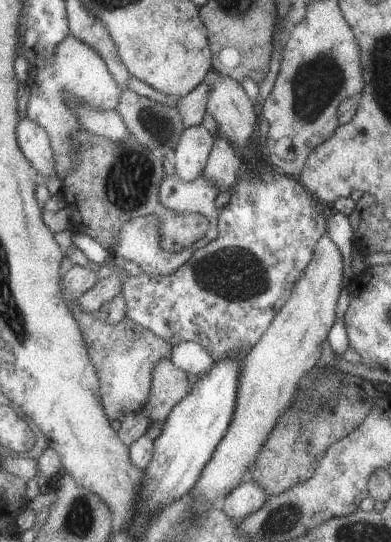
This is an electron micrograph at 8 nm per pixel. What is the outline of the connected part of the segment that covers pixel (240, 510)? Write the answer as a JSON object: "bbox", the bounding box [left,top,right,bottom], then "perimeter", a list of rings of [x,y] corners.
{"bbox":[221,479,267,519],"perimeter":[[[245,479],[224,496],[221,510],[227,518],[244,519],[261,508],[267,498],[265,492],[253,480]]]}

